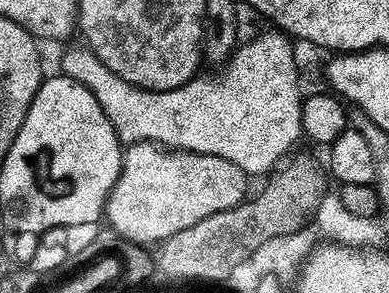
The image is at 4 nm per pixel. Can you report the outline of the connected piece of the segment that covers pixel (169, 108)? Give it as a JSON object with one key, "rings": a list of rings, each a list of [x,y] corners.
{"rings":[[[269,29],[250,43],[241,42],[222,66],[222,71],[203,77],[197,75],[170,91],[151,92],[128,83],[112,71],[87,46],[78,44],[68,48],[60,59],[61,74],[82,83],[98,99],[115,129],[121,144],[149,141],[168,150],[188,151],[222,157],[234,163],[247,176],[269,174],[301,140],[304,91],[300,89],[298,63],[291,38],[281,30]]]}

